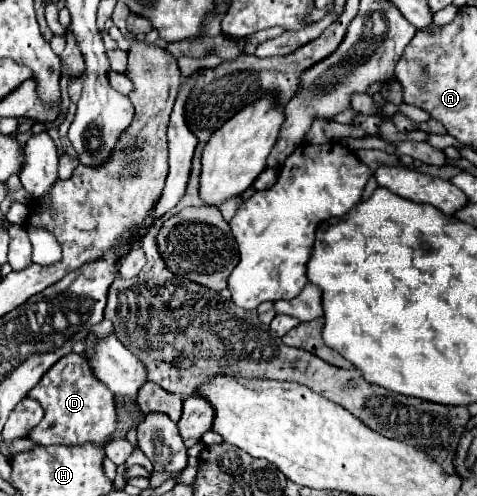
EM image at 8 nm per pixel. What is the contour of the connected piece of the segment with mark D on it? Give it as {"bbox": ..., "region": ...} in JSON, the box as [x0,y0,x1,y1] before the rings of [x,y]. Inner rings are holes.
{"bbox":[28,353,116,445],"region":[[[70,353],[42,377],[42,381],[30,389],[28,397],[36,399],[44,409],[44,419],[28,435],[36,445],[84,445],[98,443],[106,445],[116,429],[114,395],[90,369],[84,355]]]}

